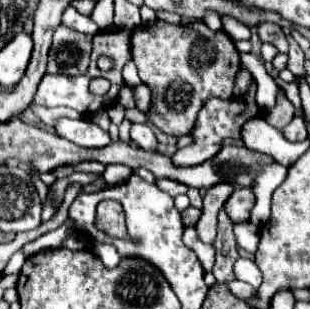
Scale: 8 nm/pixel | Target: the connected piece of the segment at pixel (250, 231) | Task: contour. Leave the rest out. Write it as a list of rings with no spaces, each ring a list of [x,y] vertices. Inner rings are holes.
[[[250,221],[236,223],[234,234],[236,241],[238,241],[238,247],[246,249],[248,253],[256,253],[258,251],[258,243],[260,243],[258,227],[254,227]]]

